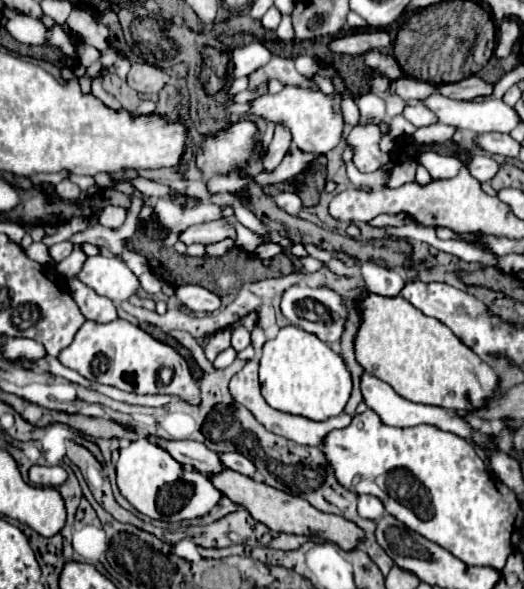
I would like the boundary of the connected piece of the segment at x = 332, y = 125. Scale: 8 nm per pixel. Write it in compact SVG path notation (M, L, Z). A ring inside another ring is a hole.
M285 87L277 95L263 95L253 101L251 113L265 117L267 121L279 123L283 121L291 133L293 141L301 151L313 151L313 153L329 153L333 147L339 145L343 139L343 111L341 111L341 95L325 95L319 89L301 89L301 87Z

